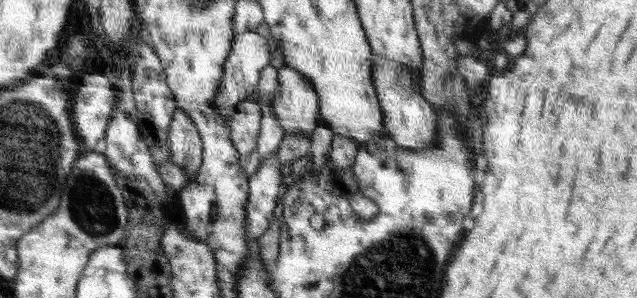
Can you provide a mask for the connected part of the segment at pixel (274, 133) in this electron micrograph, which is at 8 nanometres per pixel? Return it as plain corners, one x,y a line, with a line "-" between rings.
270,102
261,105
261,133
258,135
257,147
260,159
267,159
273,152
278,151
284,136
283,128
276,118

